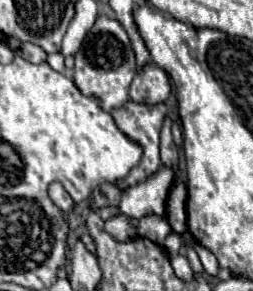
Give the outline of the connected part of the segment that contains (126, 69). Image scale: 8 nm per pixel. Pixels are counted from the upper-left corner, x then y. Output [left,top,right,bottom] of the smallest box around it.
[75,16,135,112]

